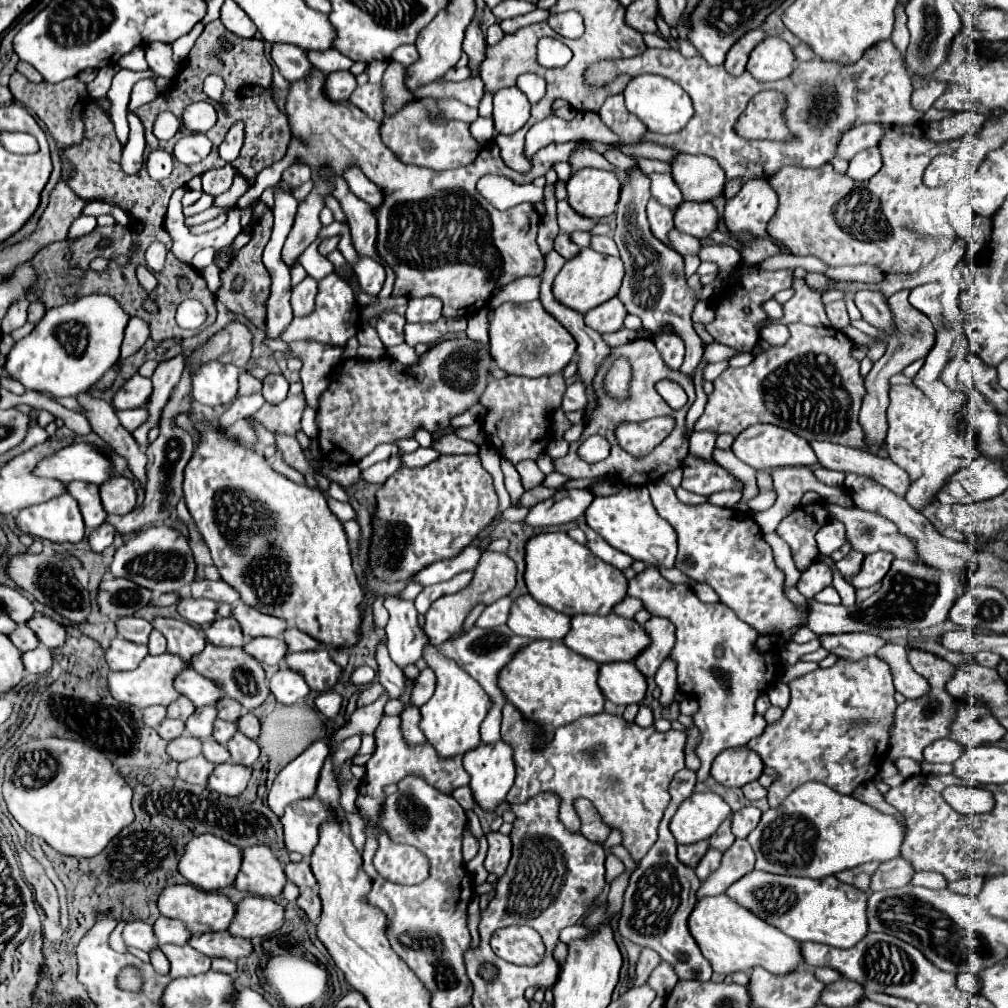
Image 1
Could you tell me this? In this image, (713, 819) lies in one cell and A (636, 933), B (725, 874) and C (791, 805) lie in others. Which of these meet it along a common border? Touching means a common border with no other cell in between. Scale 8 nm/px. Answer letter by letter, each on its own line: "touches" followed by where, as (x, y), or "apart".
A: touches (673, 815)
B: apart
C: apart

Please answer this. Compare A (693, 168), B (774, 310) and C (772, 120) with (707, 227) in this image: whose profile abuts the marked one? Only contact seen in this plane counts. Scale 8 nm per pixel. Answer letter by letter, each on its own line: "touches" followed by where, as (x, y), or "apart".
A: touches (697, 201)
B: apart
C: apart

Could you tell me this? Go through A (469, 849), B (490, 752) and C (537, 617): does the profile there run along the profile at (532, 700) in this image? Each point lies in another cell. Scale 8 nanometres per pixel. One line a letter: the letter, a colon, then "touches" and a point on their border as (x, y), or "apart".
A: apart
B: apart
C: touches (546, 640)

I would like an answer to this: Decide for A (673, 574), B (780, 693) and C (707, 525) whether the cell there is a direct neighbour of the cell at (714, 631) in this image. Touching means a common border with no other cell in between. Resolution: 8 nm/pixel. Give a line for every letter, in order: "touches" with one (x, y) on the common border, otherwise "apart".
A: touches (670, 580)
B: touches (770, 684)
C: touches (740, 618)

